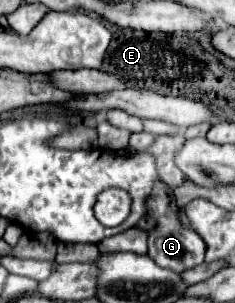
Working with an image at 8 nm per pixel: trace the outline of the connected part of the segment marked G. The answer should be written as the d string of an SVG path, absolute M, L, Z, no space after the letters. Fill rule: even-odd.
M158 183L152 191L152 197L148 201L148 213L158 221L156 229L150 231L148 237L148 255L166 269L174 269L176 273L184 273L186 269L192 269L196 265L204 263L204 255L206 255L206 245L202 241L200 235L184 229L178 221L178 205L174 201L174 195L170 191L168 185Z

